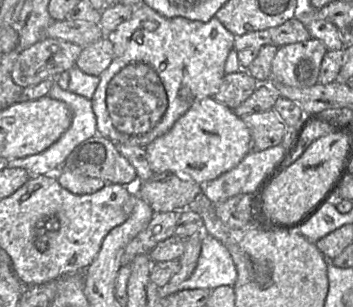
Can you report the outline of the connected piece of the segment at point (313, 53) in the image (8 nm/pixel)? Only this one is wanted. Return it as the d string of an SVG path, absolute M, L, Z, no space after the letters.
M316 38L283 45L271 63L272 79L288 86L307 88L318 83L322 59L328 49Z

